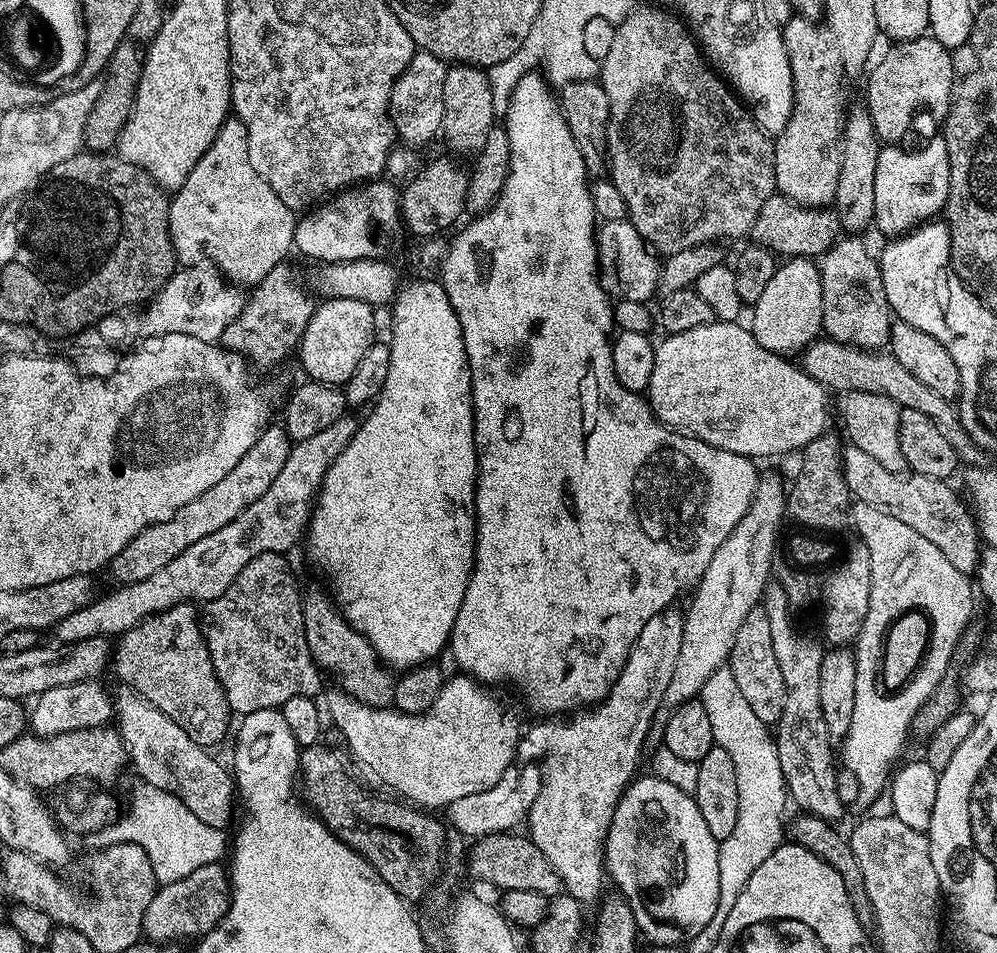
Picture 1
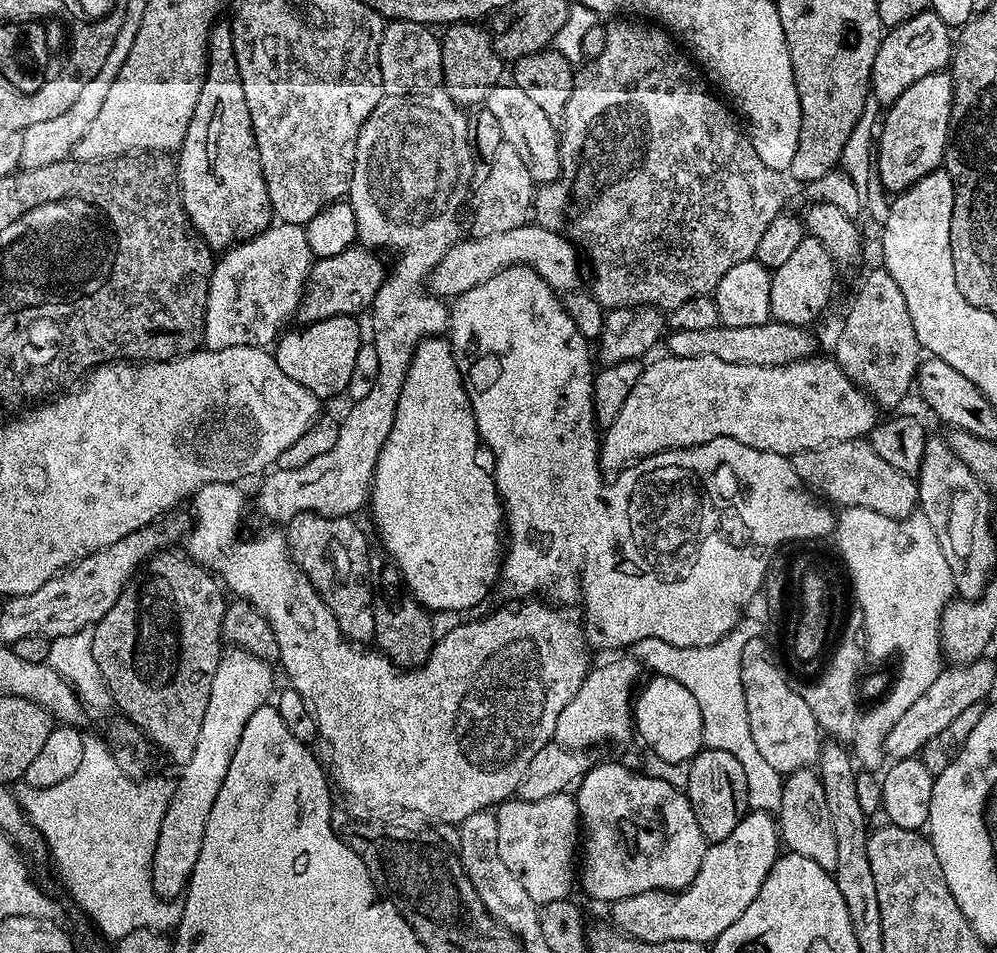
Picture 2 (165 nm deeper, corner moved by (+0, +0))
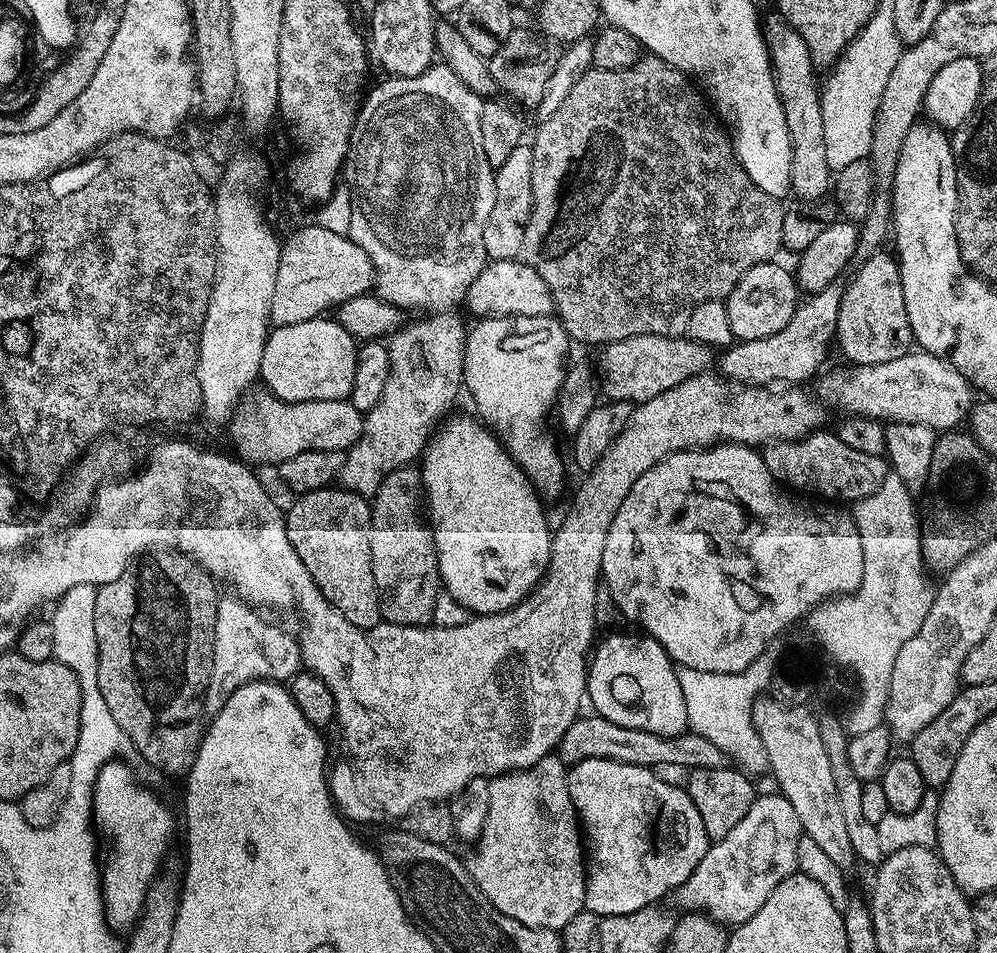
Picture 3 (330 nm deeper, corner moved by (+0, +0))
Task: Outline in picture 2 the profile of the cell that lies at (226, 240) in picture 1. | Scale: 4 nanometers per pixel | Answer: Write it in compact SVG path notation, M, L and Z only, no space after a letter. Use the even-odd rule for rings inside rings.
M217 22L212 25L208 39L208 61L202 82L202 94L198 94L198 106L194 108L194 118L190 118L186 138L178 150L174 163L182 194L182 206L190 222L196 227L201 238L208 243L209 248L227 250L241 238L251 238L260 232L265 232L273 223L268 183L262 175L258 146L250 122L250 106L246 106L246 90L242 90L238 58L234 54L234 34L231 23Z

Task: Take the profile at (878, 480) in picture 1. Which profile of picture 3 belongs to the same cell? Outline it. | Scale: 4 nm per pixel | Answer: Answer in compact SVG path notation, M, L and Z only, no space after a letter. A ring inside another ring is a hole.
M814 431L801 440L774 440L767 445L762 455L772 477L789 489L797 488L792 489L797 493L817 492L828 500L855 502L874 494L874 490L878 490L878 486L882 486L884 479L890 475L887 459L884 456L862 454L862 450L846 446L846 442L842 442L835 431L824 431Z

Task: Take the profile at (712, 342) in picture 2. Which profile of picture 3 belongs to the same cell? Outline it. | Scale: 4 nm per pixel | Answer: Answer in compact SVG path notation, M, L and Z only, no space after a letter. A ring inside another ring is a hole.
M644 334L634 338L622 338L613 344L603 345L598 368L598 384L609 401L632 400L633 405L645 404L650 398L658 398L666 390L686 382L691 376L707 373L713 367L714 352L702 342L694 342L683 336L654 336Z

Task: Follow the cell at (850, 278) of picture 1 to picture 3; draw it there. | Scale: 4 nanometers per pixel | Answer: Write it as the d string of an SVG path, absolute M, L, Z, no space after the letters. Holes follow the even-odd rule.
M779 15L765 19L762 24L764 41L768 44L772 61L772 78L776 93L786 116L786 130L790 136L791 195L800 202L823 200L834 184L830 162L826 162L826 129L822 127L821 85L816 84L818 69L802 38Z

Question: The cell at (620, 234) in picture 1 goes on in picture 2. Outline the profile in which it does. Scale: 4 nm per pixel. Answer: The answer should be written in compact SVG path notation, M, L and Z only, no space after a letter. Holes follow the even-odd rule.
M535 222L518 226L514 230L506 230L506 234L490 234L487 238L461 238L459 242L434 266L428 275L426 288L431 295L441 298L455 298L466 294L466 290L474 290L494 274L515 264L522 264L525 268L533 268L553 290L572 290L577 287L580 280L580 260L576 257L578 248L569 237L549 232Z

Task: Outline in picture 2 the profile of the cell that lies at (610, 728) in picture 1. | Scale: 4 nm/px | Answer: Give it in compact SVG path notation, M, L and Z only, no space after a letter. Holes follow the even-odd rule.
M624 654L621 660L612 660L609 664L604 664L601 668L593 667L589 671L587 678L578 688L578 694L570 698L566 704L566 710L558 716L558 726L556 727L555 743L564 748L574 748L577 750L595 749L595 744L624 744L634 736L634 693L638 688L638 681L641 679L642 664L639 659L631 655Z

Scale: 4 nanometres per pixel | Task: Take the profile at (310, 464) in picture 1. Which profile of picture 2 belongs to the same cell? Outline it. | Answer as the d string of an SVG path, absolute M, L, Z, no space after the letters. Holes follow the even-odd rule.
M433 90L417 96L385 95L384 100L374 108L374 114L370 114L364 123L356 143L354 174L346 200L354 210L359 243L373 250L393 248L400 255L396 265L393 268L391 265L385 275L384 285L378 290L370 309L370 342L378 350L378 379L374 381L370 394L355 401L344 420L339 421L338 442L334 442L334 447L327 454L314 458L314 462L306 462L306 466L298 466L298 470L276 468L263 477L264 485L256 496L256 508L266 519L277 520L280 523L277 525L284 526L303 512L352 518L363 504L365 507L369 503L378 454L386 438L390 438L390 426L394 426L402 382L406 382L412 355L423 340L439 337L450 328L449 305L441 297L429 294L425 284L446 250L453 248L462 238L456 215L463 210L468 200L468 191L471 188L473 191L475 178L476 157L474 140L470 135L470 116L452 101L446 91Z

